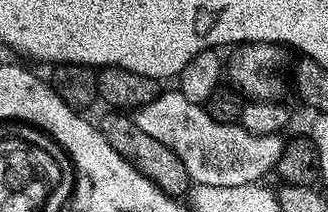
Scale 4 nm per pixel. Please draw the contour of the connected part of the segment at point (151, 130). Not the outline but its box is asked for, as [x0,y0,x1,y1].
[132,88,286,188]

